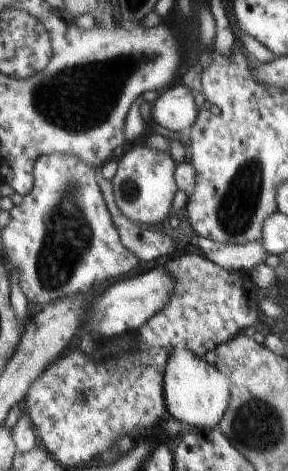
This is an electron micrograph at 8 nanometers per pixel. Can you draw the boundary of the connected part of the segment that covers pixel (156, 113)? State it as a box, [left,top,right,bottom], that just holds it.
[152,84,199,134]

